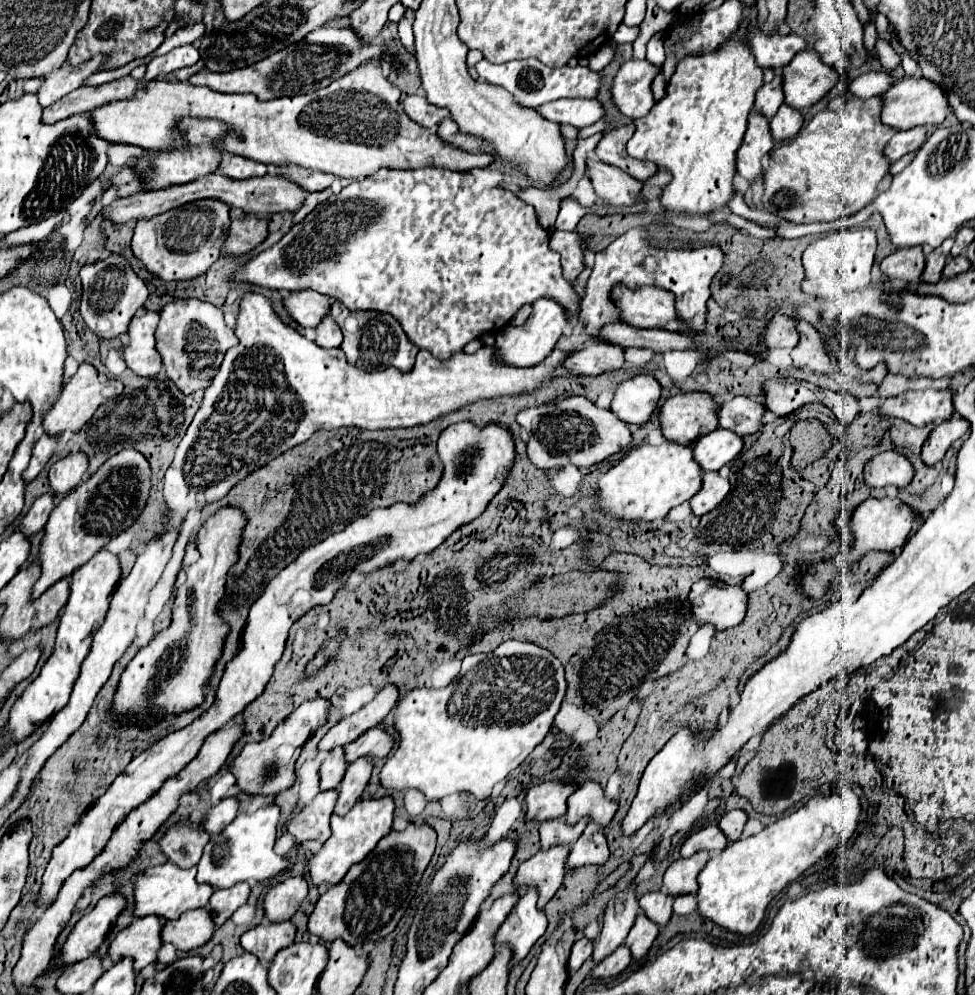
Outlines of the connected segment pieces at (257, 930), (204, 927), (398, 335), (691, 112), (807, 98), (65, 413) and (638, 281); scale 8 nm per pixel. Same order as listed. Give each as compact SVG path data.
M263 922L241 936L241 946L245 952L257 956L263 966L267 966L275 958L277 950L283 950L285 946L293 944L293 938L293 922Z
M207 908L187 910L185 914L181 914L179 920L167 922L163 926L161 940L173 944L181 952L189 952L207 944L213 932L215 932L215 924Z
M333 302L329 316L333 316L333 320L339 324L339 328L345 336L341 350L343 350L349 364L363 368L367 372L385 370L391 366L401 372L409 372L413 368L413 362L415 362L419 348L405 336L403 328L399 326L399 322L391 314L373 312L373 310L371 312L351 312L341 302Z
M733 38L731 42L725 42L721 50L703 54L703 58L685 58L667 84L667 96L657 102L647 116L635 120L637 130L627 142L627 154L639 160L655 162L657 166L663 166L673 174L673 180L667 184L661 196L661 206L665 208L665 214L705 216L719 206L727 206L729 198L733 196L735 154L743 142L747 118L753 108L753 98L761 84L763 70L757 68L757 64L753 62L745 38Z
M803 50L783 68L785 104L795 110L817 104L837 82L837 72L825 66L815 50Z
M81 364L77 374L63 386L59 400L55 402L55 406L45 414L43 418L43 430L49 432L49 436L57 436L63 434L65 430L77 432L81 430L81 426L85 426L89 422L89 418L93 416L93 412L107 400L115 398L121 394L121 382L119 380L105 380L97 374L97 370L91 364Z
M633 228L613 244L609 244L603 252L597 252L597 260L593 272L587 280L583 308L579 312L579 322L573 328L569 340L575 348L597 342L593 334L597 334L605 324L619 322L619 310L611 302L611 288L615 284L625 284L627 288L639 286L659 286L675 294L679 320L688 325L693 335L705 332L705 302L709 300L709 284L711 278L719 272L723 264L723 252L719 246L701 246L701 248L685 248L685 250L663 250L649 244L649 234L645 228Z

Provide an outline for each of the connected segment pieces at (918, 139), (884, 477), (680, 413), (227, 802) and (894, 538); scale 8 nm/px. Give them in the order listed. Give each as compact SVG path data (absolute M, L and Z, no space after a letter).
M925 126L907 130L907 132L897 132L885 146L885 156L889 158L889 162L897 162L901 156L919 150L921 142L927 140L927 132L929 132L929 128L925 128Z
M883 452L865 466L865 484L869 488L897 486L905 488L913 480L913 466L899 452Z
M689 392L671 396L659 408L661 434L669 442L693 444L697 438L717 428L715 410L717 404L711 394Z
M225 798L217 806L209 808L207 810L207 816L205 816L203 824L201 824L201 826L205 826L205 832L211 834L211 836L213 834L219 834L229 822L235 820L237 806L239 806L239 802L235 798Z
M869 498L849 518L849 526L853 532L853 540L861 540L861 552L871 552L871 550L881 550L881 552L893 552L895 548L901 548L905 540L909 538L915 522L921 518L921 512L915 508L899 502L899 500L889 500L889 498Z

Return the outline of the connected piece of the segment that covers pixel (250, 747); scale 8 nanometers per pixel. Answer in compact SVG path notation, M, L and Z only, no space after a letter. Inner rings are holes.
M323 698L303 702L285 722L273 730L273 734L261 742L249 742L243 746L241 754L229 764L229 772L235 776L235 782L241 792L249 796L275 796L283 790L289 790L295 784L295 762L299 758L299 750L313 736L313 732L325 724L329 702Z

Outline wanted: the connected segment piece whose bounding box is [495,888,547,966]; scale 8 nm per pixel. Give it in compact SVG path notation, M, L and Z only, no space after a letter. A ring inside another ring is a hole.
M527 888L527 892L519 898L519 902L513 906L507 920L501 924L495 944L511 944L513 946L513 960L511 966L515 966L519 960L527 956L531 946L545 934L547 928L547 916L543 910L537 908L537 890Z

